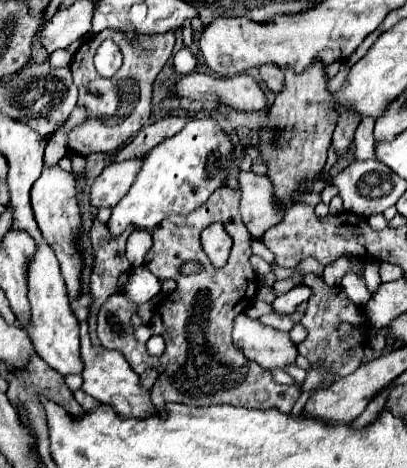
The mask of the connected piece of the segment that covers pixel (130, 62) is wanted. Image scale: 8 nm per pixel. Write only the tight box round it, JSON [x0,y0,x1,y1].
[68,29,174,155]

